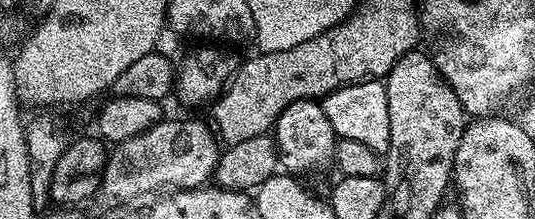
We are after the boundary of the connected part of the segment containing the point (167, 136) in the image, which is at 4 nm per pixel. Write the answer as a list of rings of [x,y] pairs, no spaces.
[[[161,119],[140,137],[120,141],[110,150],[107,165],[103,168],[102,196],[111,201],[135,203],[146,193],[202,189],[212,180],[220,154],[220,142],[208,122],[206,125],[203,121]]]

